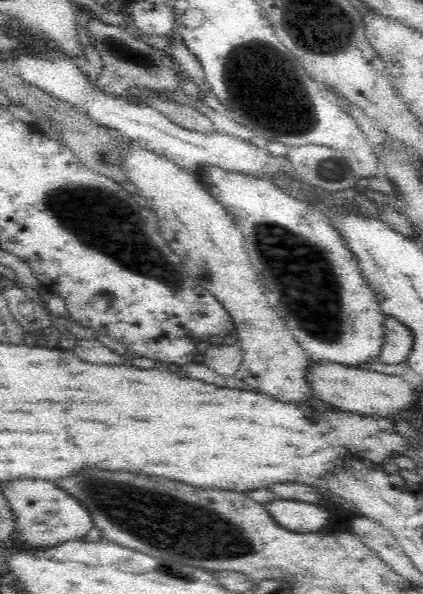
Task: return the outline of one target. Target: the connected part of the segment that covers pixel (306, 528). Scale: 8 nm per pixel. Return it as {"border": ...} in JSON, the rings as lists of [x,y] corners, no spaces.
{"border":[[[275,500],[265,507],[282,528],[297,533],[316,533],[328,524],[330,512],[327,509],[296,500]]]}

